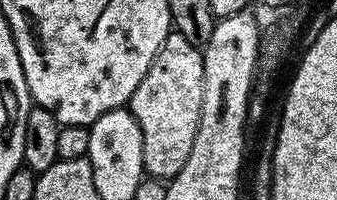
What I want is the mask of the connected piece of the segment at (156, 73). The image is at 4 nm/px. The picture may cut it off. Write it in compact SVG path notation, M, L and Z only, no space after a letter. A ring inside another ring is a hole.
M169 33L166 41L158 49L150 69L146 69L146 77L138 81L138 89L134 89L130 110L142 129L142 161L145 176L170 181L186 165L186 157L190 157L190 149L194 149L194 133L198 133L198 121L202 113L202 85L204 84L204 56L201 48L195 47L186 37Z

